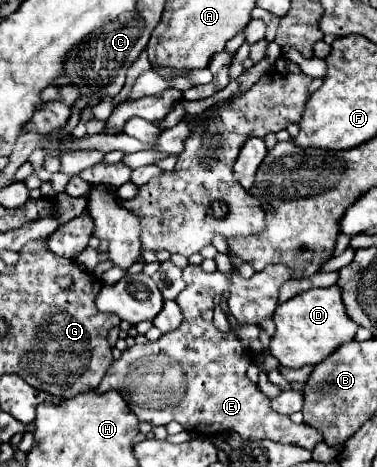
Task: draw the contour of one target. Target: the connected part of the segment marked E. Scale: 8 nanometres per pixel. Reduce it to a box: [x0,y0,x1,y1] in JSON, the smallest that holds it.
[97,264,323,450]

